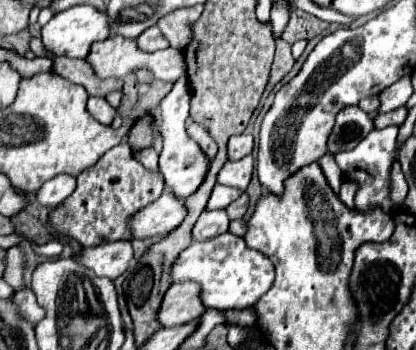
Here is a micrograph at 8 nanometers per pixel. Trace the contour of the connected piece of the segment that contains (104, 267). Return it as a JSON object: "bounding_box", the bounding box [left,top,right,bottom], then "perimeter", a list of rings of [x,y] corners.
{"bounding_box":[75,242,133,280],"perimeter":[[[105,242],[95,248],[85,248],[75,260],[91,268],[97,276],[115,280],[131,266],[133,248],[131,242]]]}

